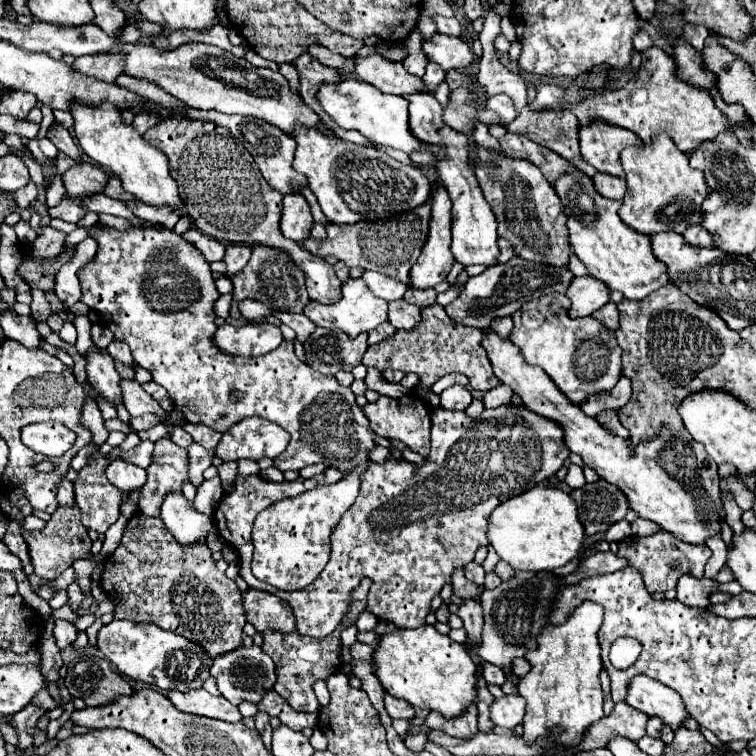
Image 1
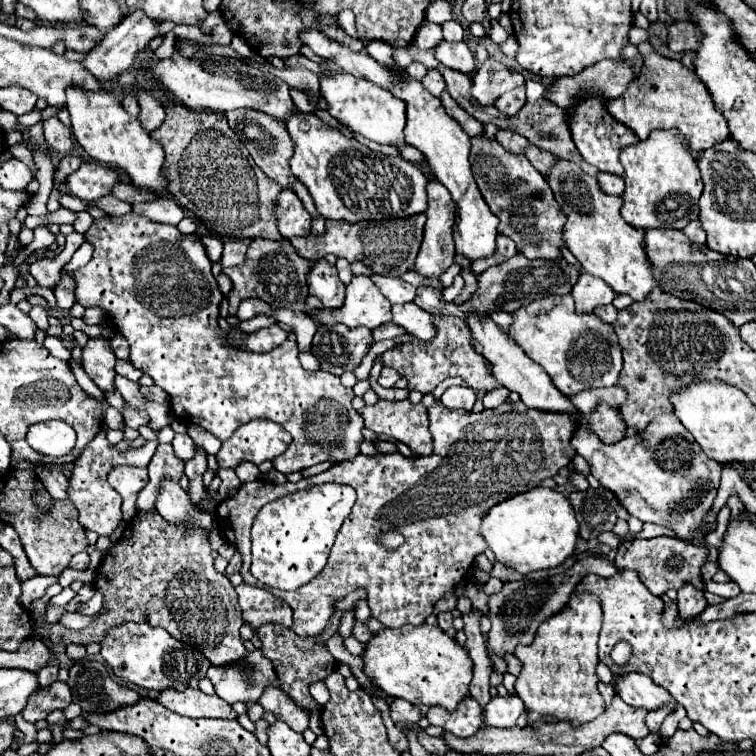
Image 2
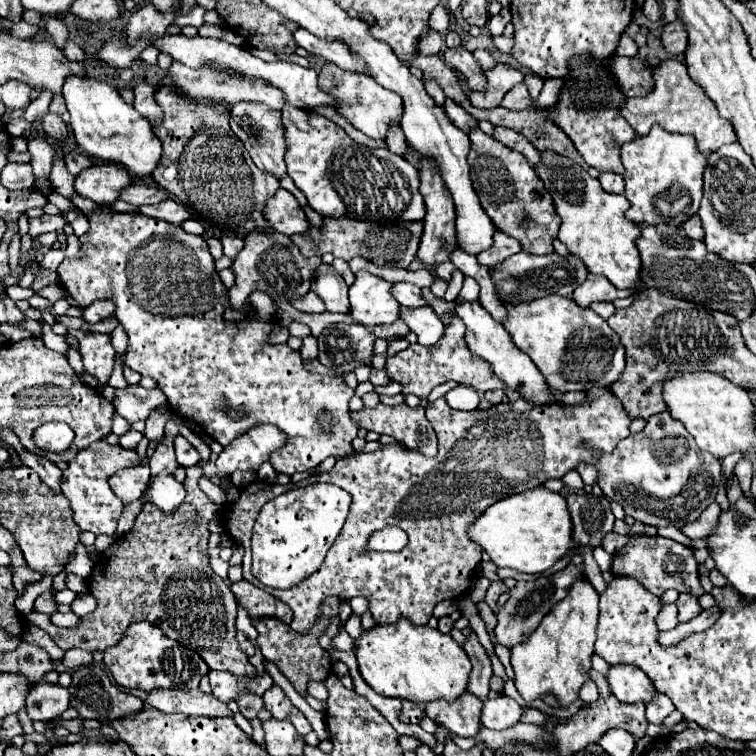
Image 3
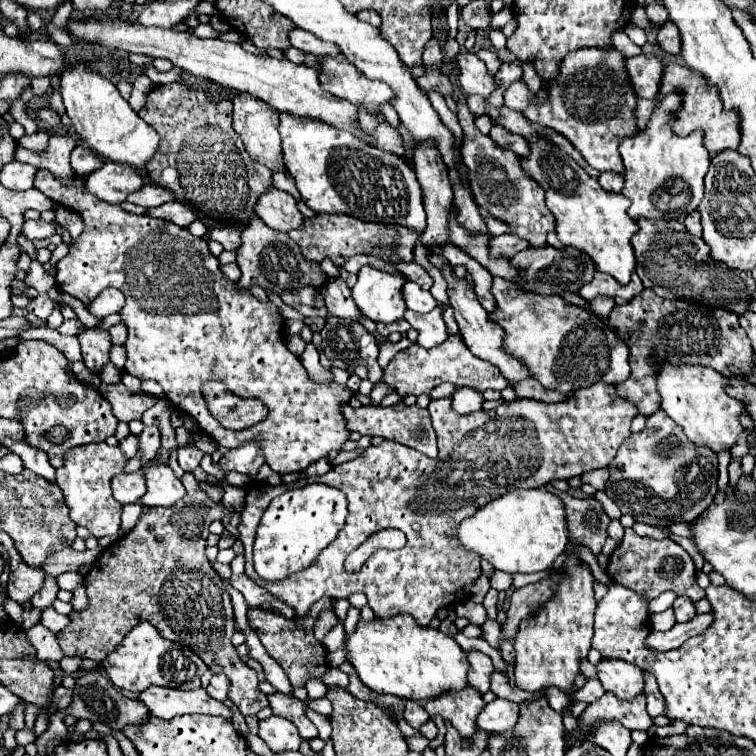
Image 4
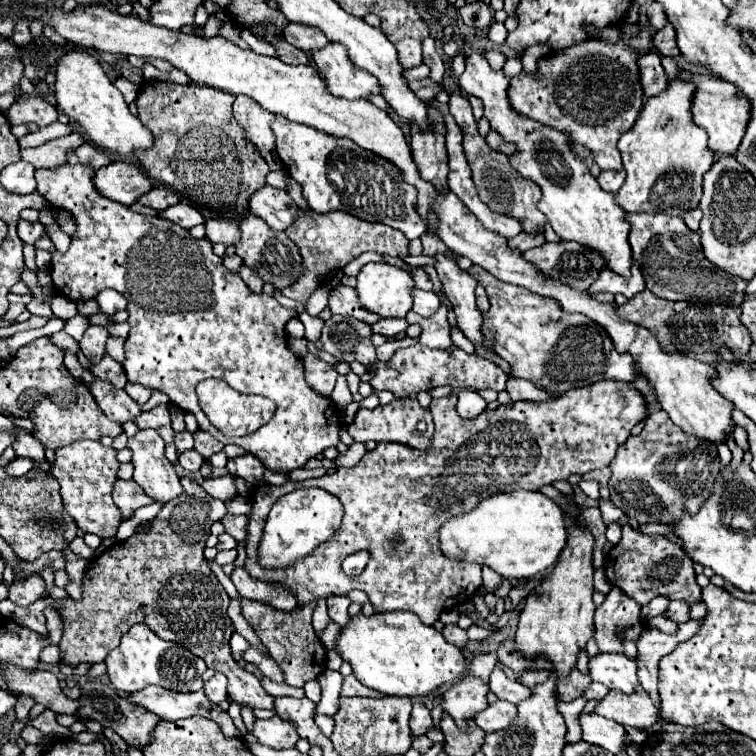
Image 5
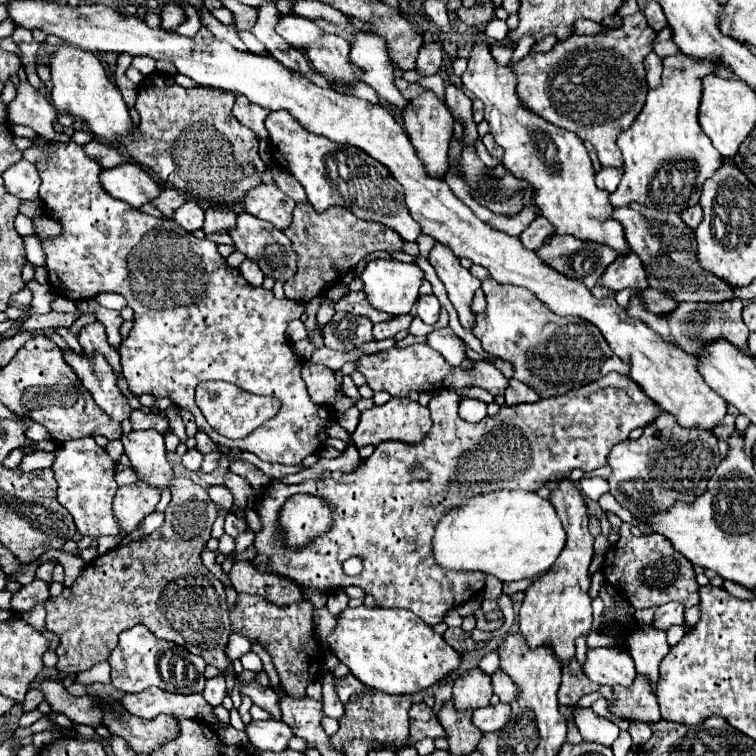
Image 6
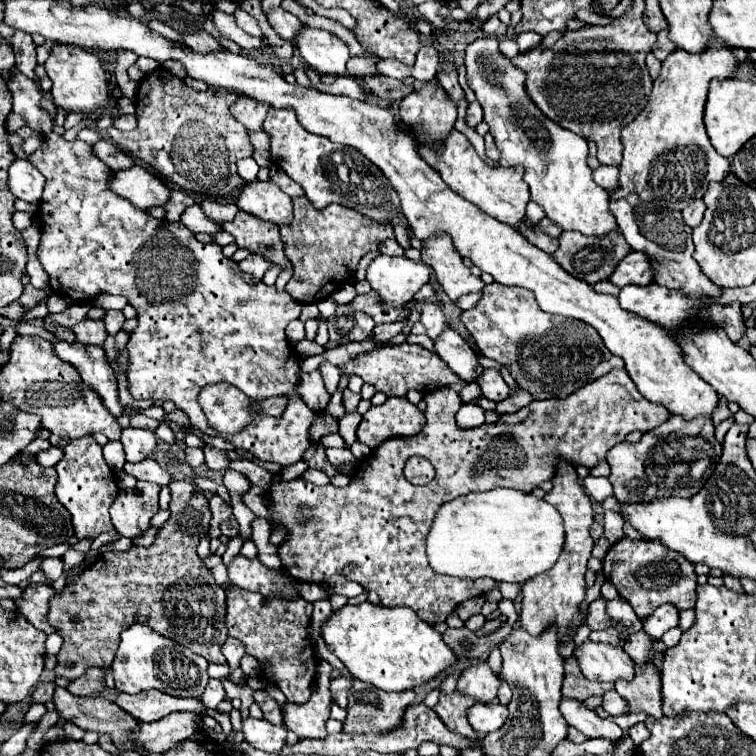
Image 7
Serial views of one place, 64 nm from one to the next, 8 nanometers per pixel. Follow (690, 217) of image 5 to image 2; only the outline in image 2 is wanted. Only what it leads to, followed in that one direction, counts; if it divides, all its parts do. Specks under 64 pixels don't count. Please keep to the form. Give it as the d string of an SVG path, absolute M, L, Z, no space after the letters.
M692 220L692 222L690 222L682 232L690 238L692 244L700 244L700 246L706 244L706 232L702 230L702 226L700 226L698 220Z

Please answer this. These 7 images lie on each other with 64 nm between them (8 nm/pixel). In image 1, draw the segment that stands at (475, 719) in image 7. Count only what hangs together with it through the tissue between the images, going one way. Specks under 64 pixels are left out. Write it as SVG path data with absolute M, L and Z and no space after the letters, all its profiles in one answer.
M508 694L498 698L490 710L492 722L500 728L510 728L510 730L522 724L524 714L526 714L526 700L520 694Z

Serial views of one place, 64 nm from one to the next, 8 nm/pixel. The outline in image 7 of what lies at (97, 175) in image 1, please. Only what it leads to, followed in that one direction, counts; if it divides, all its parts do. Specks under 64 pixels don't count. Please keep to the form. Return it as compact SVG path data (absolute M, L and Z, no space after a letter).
M140 164L114 172L112 178L108 180L108 188L114 194L130 200L136 208L142 208L142 210L164 204L170 192L170 188L162 184L158 176L154 176Z

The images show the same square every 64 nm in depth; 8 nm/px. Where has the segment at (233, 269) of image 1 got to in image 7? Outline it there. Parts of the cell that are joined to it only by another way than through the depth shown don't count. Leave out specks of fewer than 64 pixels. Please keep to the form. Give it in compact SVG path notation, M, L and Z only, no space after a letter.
M204 200L200 202L200 208L206 212L206 216L212 218L214 224L222 226L224 222L232 220L238 212L238 206L236 204L222 204L222 202L212 202L212 200Z

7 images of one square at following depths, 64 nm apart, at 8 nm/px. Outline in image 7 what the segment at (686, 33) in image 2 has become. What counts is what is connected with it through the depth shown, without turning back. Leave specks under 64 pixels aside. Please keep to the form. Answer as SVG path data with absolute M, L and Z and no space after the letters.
M660 32L658 34L658 44L654 46L652 54L658 58L658 60L664 60L668 54L672 54L676 50L676 46L666 38L666 32Z

